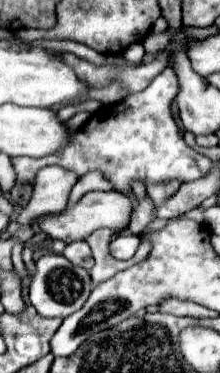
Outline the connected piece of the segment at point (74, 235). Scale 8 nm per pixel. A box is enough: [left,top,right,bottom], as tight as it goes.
[38,191,132,243]

